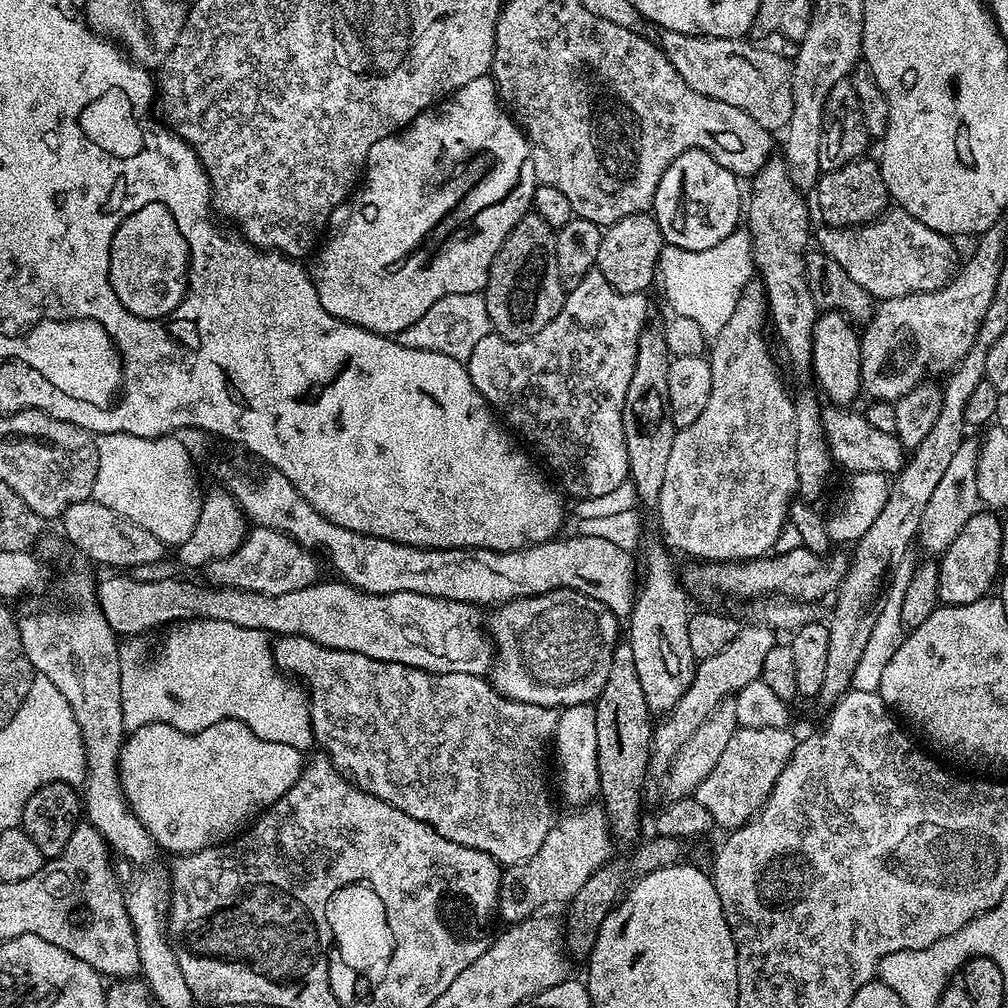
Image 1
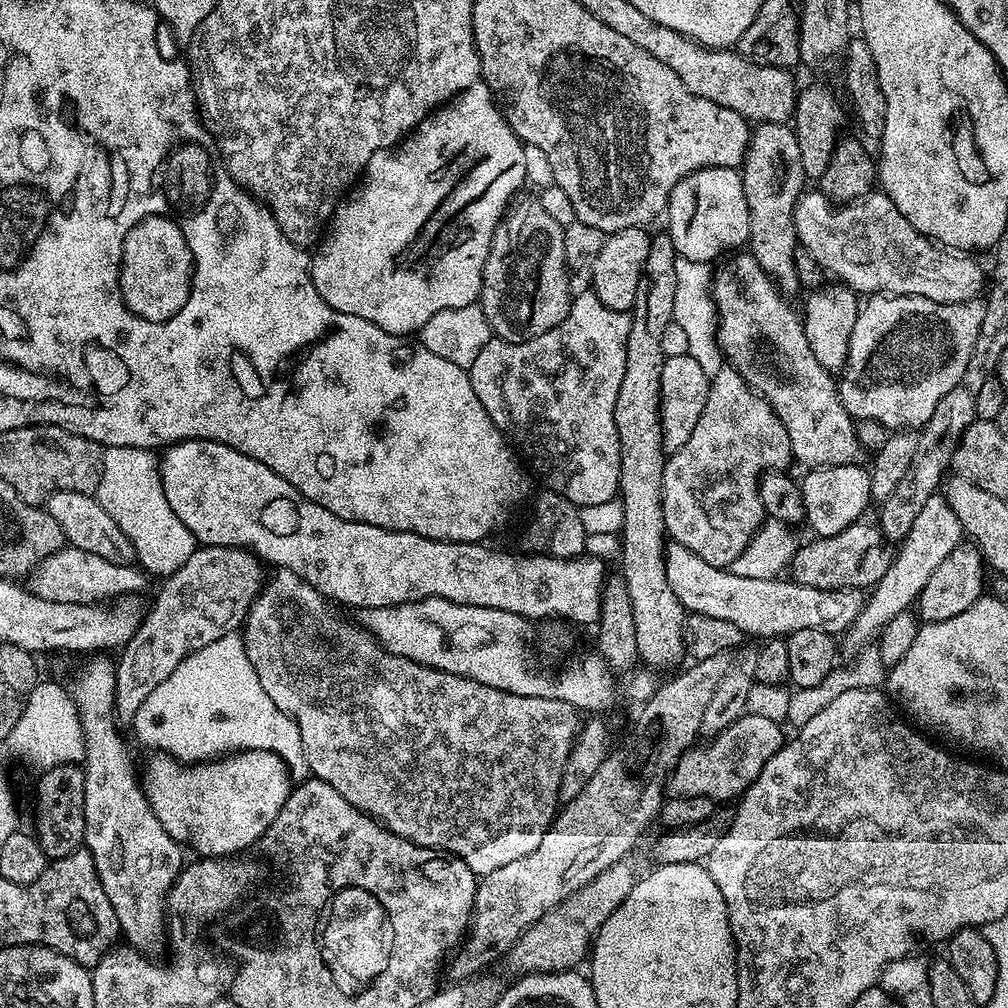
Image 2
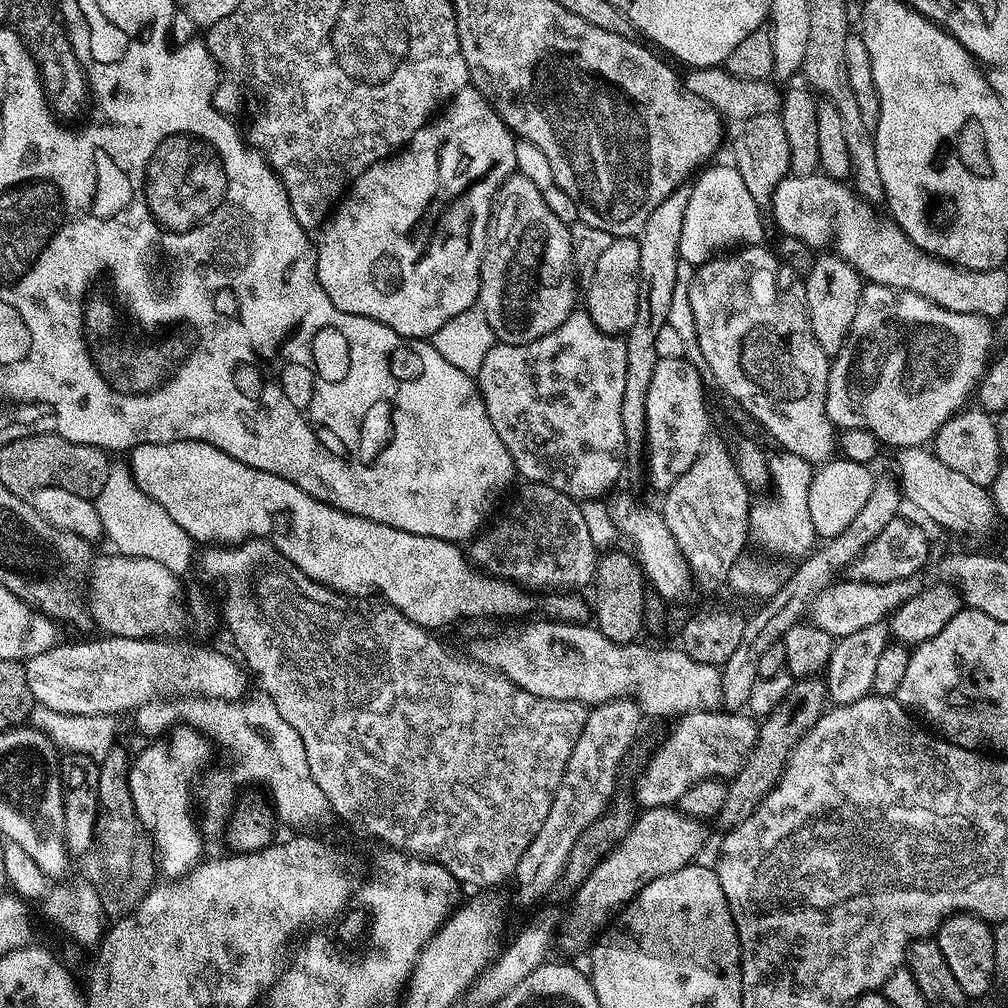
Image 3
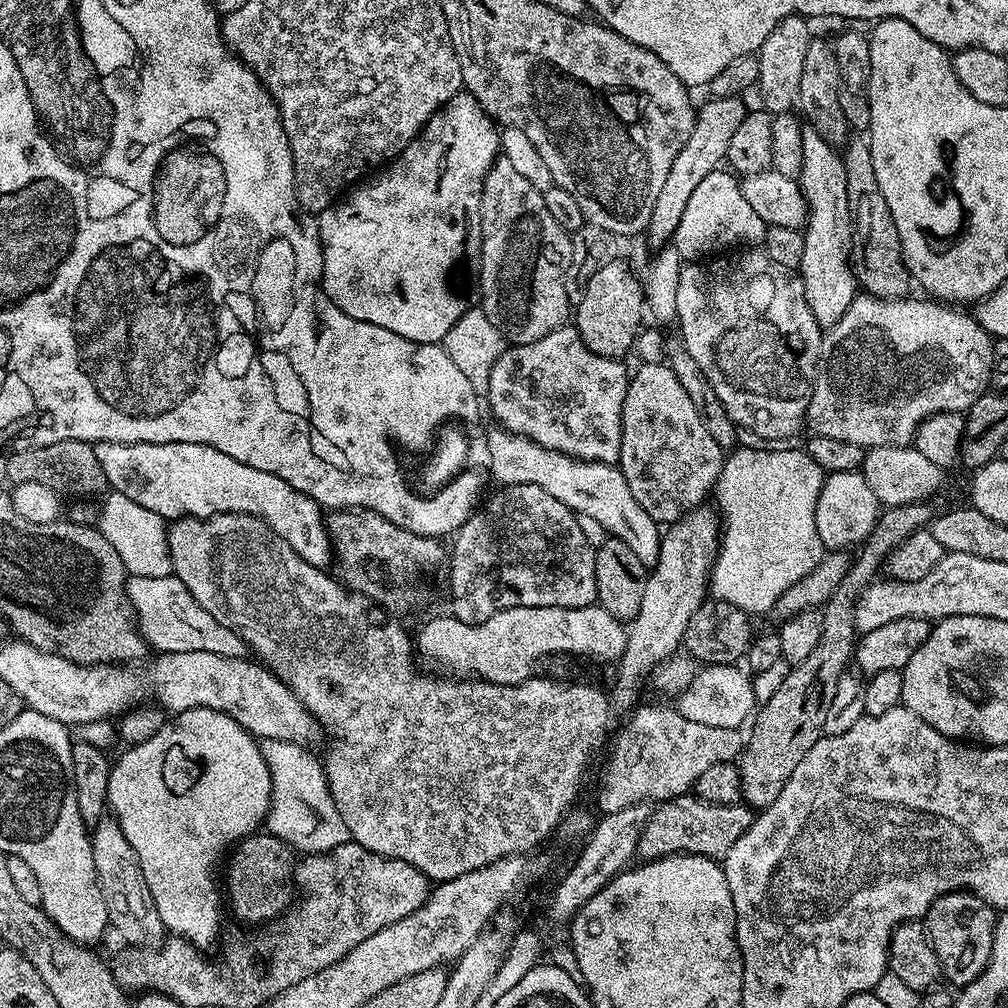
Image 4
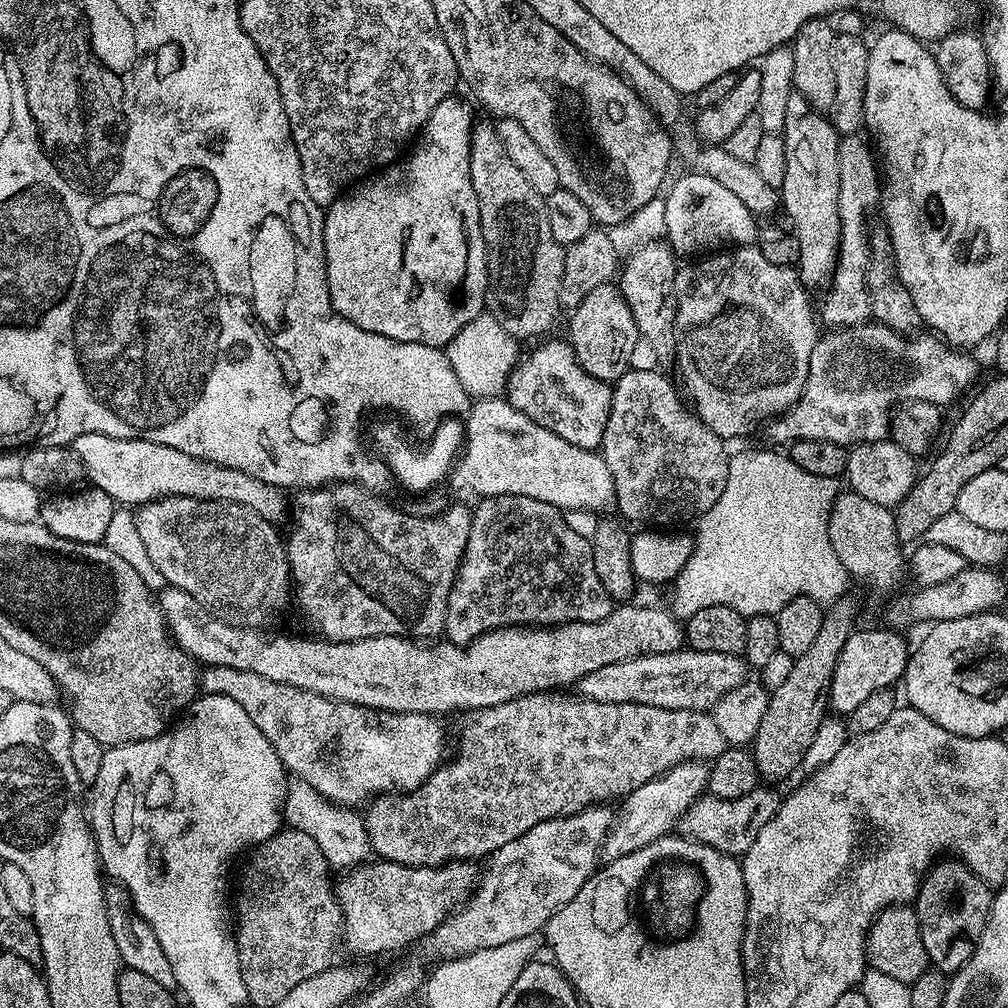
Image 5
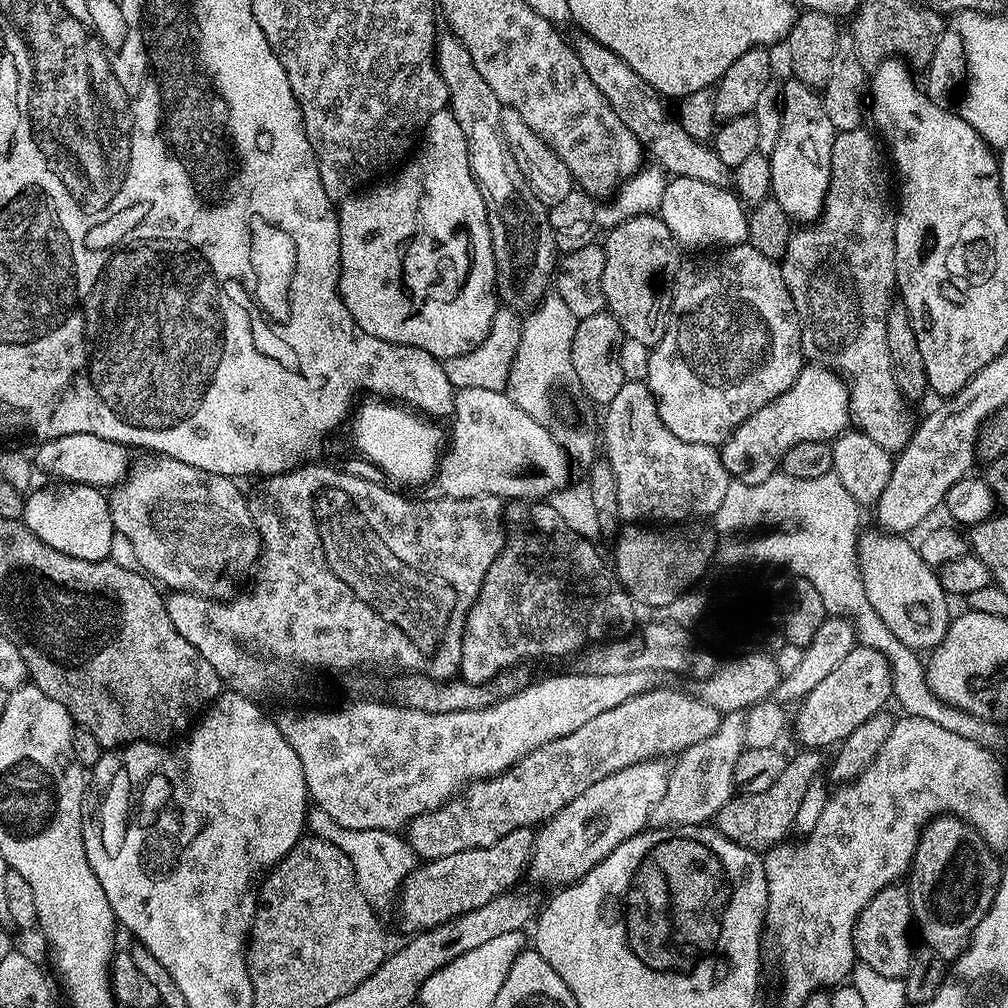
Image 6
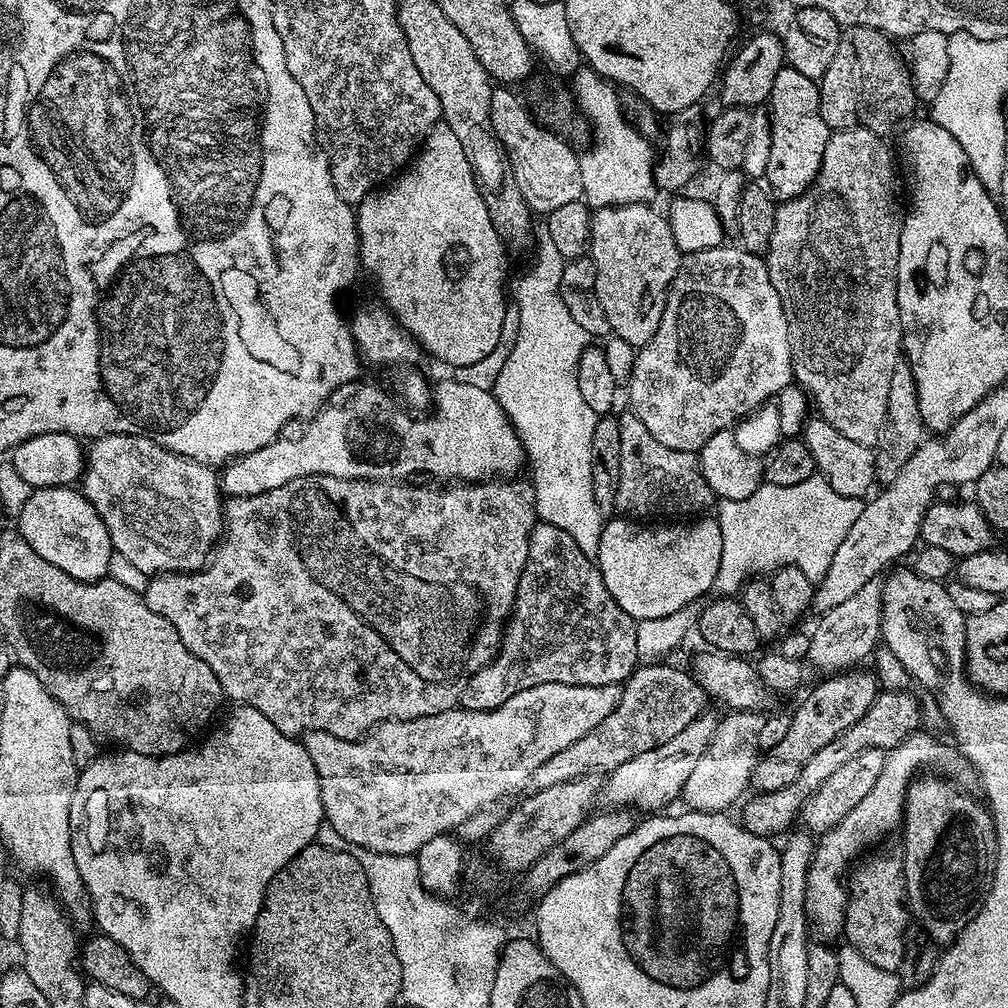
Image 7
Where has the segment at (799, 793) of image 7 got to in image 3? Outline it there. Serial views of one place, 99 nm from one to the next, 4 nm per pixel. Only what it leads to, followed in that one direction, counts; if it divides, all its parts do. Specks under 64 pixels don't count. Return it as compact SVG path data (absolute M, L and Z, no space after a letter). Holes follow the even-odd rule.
M676 806L643 809L633 819L628 832L609 851L613 852L598 859L575 889L572 913L563 917L558 929L558 948L564 952L591 949L614 914L629 904L647 884L654 882L654 878L674 874L674 870L682 870L699 857L696 855L708 840L708 828L703 820L683 816Z

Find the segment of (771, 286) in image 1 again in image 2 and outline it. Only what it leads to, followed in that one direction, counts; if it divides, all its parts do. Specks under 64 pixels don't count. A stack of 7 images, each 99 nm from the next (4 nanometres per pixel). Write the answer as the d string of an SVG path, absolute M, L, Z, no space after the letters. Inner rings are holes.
M778 122L756 124L748 137L748 153L744 156L740 177L746 190L746 206L750 210L747 242L750 254L781 292L791 294L801 291L796 269L798 241L794 230L794 210L806 191L806 177L795 127L791 123Z

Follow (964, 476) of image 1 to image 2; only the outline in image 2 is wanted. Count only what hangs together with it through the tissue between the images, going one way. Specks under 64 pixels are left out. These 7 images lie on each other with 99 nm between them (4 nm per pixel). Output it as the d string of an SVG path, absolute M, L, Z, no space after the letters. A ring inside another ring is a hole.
M940 494L932 496L926 506L922 506L918 518L914 518L910 534L906 534L904 539L899 541L892 565L886 570L886 574L882 574L876 587L871 589L858 618L854 618L852 625L839 637L839 655L848 656L846 658L856 657L879 637L890 618L894 618L894 614L909 611L922 594L922 586L926 586L930 574L934 574L934 569L950 555L950 550L954 550L954 546L961 544L964 539L964 527L958 522L958 514L954 514L947 499Z

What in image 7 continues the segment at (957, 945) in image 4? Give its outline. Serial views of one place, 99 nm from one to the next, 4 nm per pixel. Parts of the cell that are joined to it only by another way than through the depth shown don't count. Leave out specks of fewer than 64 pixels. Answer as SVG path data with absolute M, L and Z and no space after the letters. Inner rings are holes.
M940 778L924 779L913 780L904 799L904 889L908 892L908 906L915 923L937 945L947 946L966 930L978 910L982 910L992 888L992 877L996 874L996 828L992 825L991 811L970 793L952 784L943 784Z

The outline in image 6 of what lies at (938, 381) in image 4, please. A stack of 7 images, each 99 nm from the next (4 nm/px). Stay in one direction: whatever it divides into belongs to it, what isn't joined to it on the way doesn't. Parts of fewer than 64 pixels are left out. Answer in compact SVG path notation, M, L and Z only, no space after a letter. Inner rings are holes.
M806 366L794 386L774 398L762 410L754 410L719 445L718 451L729 477L741 484L757 484L777 475L780 459L798 442L832 442L849 431L848 385L829 368Z

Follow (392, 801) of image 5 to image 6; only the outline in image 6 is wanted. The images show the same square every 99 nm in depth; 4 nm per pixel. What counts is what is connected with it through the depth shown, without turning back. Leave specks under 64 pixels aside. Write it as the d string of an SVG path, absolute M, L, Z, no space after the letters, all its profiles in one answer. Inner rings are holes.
M653 686L649 692L638 694L622 706L614 706L614 710L606 710L598 714L598 718L590 718L583 726L578 726L572 734L566 734L554 742L546 742L538 750L526 754L513 768L508 768L501 776L491 776L488 780L475 781L459 794L446 801L433 812L414 818L406 829L406 841L416 852L421 861L427 862L446 858L446 854L458 854L471 848L485 848L498 838L510 834L515 828L532 828L549 820L562 810L582 790L594 786L594 782L602 782L610 774L618 770L626 770L626 766L634 766L647 760L659 760L684 752L690 746L702 742L702 738L710 738L714 730L718 730L722 714L714 710L699 695L679 692L676 688L660 688Z

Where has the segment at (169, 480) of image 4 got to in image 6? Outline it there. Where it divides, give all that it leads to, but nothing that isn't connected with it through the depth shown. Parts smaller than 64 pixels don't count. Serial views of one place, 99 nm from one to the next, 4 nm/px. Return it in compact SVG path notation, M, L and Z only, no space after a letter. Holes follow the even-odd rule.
M66 434L62 438L43 441L34 452L34 463L41 473L49 472L52 478L69 484L89 484L92 488L111 489L130 471L129 449L123 444L98 438L98 434Z

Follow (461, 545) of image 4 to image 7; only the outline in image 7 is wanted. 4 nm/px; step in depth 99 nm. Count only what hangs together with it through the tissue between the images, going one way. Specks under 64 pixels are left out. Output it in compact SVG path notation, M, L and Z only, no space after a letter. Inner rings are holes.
M538 522L534 525L530 534L526 566L520 575L518 590L516 591L516 601L512 606L512 615L508 617L504 625L504 635L500 641L500 650L489 664L482 666L482 670L478 670L468 679L460 695L459 707L470 710L471 712L493 712L498 706L502 706L502 702L506 702L509 698L514 698L514 694L522 694L522 690L530 690L530 686L542 686L550 682L558 682L562 686L623 685L624 681L638 667L638 657L636 654L638 634L636 633L636 622L637 620L630 618L630 614L626 614L622 610L622 606L618 606L618 602L614 602L610 590L606 590L606 582L602 582L602 574L595 559L582 554L582 550L578 550L578 544L574 542L574 538L570 538L570 534L566 534L566 530L558 530L558 526Z

